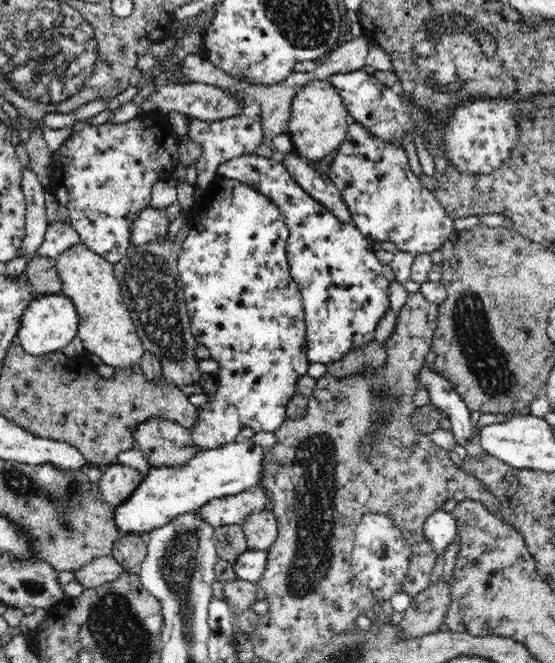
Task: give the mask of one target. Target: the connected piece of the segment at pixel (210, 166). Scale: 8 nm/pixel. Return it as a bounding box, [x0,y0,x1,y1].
[187,117,264,190]

